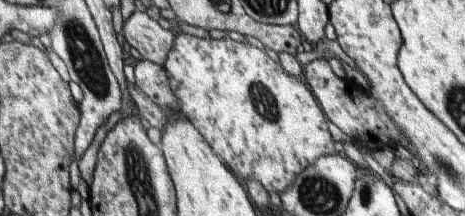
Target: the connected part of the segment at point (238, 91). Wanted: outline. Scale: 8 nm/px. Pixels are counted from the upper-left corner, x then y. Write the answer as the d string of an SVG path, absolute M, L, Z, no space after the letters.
M178 33L174 47L167 55L165 69L170 87L178 97L179 113L198 128L214 152L243 183L254 179L268 192L281 195L293 184L295 177L319 157L337 154L325 113L319 108L315 95L300 77L290 75L280 62L272 60L264 48L229 37L199 38Z

